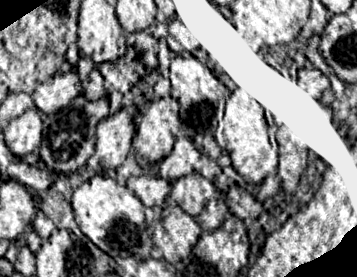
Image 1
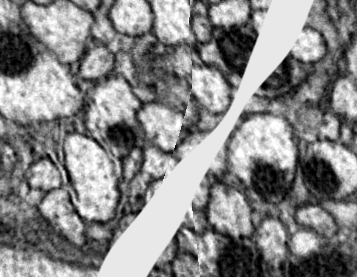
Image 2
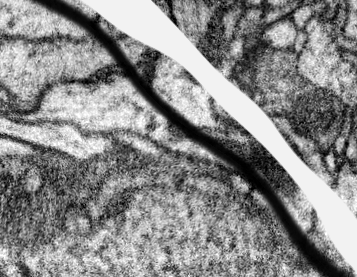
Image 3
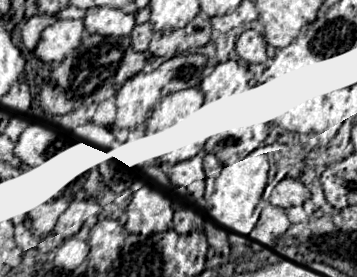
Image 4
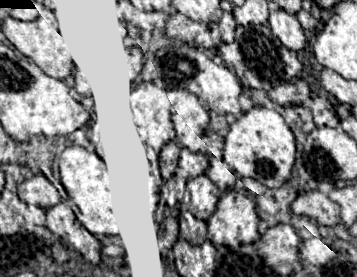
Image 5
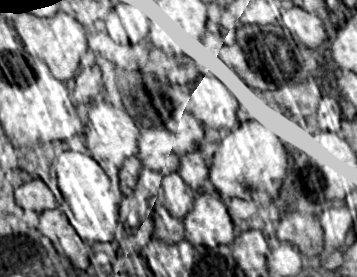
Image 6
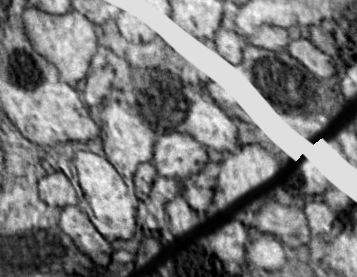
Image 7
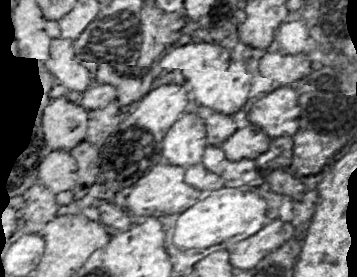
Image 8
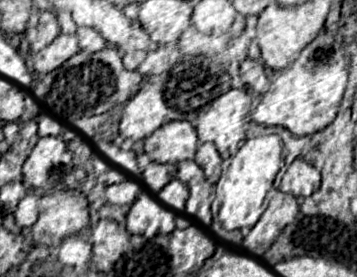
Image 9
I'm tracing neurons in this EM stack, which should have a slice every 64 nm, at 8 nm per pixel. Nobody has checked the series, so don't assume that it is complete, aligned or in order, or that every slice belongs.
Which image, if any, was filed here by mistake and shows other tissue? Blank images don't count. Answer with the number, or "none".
3

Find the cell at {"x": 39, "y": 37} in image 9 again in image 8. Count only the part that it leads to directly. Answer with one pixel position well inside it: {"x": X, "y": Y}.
{"x": 56, "y": 6}

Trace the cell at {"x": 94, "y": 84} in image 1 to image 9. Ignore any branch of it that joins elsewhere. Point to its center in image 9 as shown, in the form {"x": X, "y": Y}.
{"x": 131, "y": 60}

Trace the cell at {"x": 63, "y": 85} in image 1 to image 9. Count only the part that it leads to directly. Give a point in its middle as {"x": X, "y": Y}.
{"x": 89, "y": 42}

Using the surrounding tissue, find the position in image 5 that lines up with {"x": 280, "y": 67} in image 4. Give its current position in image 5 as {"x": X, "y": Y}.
{"x": 63, "y": 98}

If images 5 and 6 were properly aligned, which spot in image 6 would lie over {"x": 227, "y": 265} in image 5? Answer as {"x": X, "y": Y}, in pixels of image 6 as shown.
{"x": 206, "y": 264}

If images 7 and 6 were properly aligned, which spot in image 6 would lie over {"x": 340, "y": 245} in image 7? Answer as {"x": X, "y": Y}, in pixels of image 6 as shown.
{"x": 352, "y": 255}

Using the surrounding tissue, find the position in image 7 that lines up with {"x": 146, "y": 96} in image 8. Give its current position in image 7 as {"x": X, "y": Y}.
{"x": 219, "y": 110}

